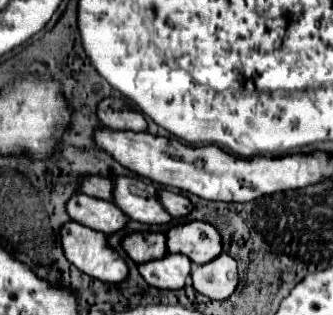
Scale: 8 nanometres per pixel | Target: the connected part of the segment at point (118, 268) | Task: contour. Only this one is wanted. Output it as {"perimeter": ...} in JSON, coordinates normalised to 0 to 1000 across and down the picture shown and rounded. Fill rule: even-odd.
{"perimeter":[[[210,702],[186,721],[186,790],[222,848],[282,886],[366,898],[384,879],[378,829],[324,778],[318,746],[300,733]]]}

